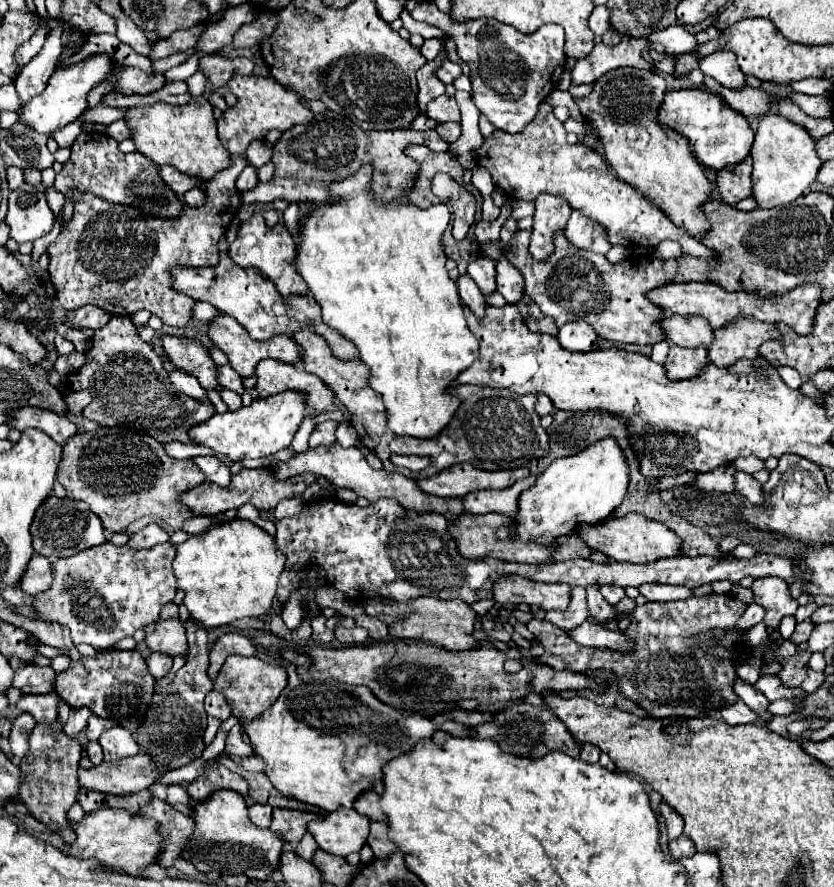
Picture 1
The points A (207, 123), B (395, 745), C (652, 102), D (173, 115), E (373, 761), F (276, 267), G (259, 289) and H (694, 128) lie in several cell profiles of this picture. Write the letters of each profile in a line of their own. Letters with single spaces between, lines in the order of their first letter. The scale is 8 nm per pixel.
A D
B E
C
F
G
H

